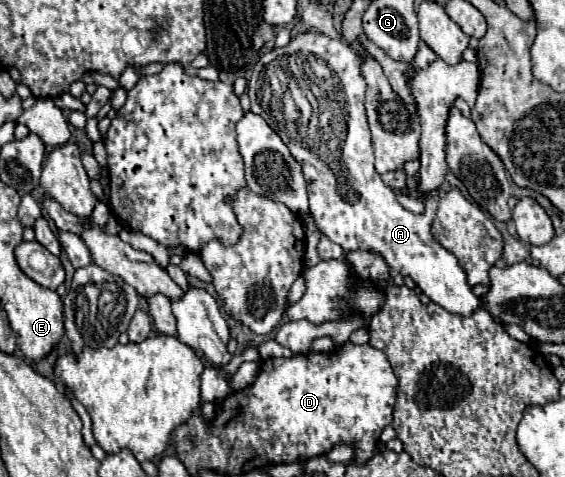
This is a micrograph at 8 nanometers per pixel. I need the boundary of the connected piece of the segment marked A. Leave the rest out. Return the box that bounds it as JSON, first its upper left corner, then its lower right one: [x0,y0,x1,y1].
[247,32,485,316]

